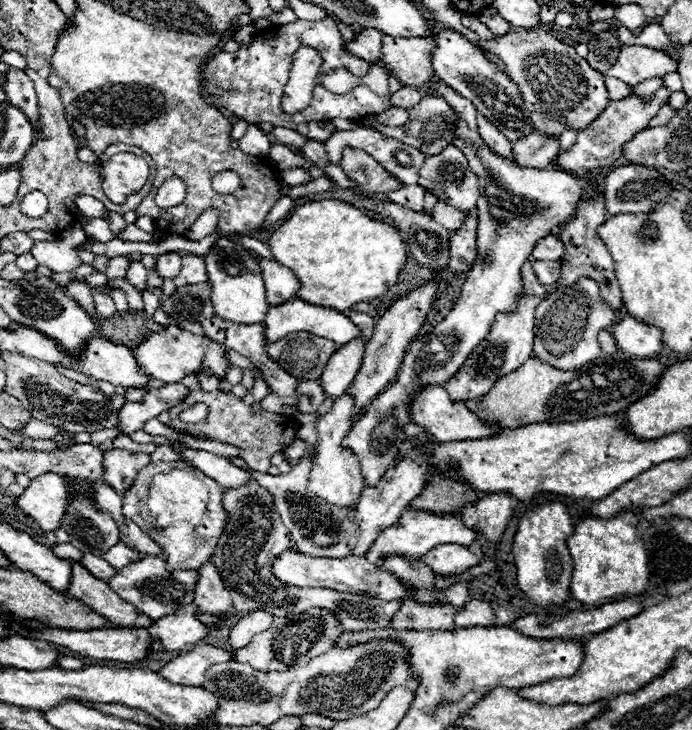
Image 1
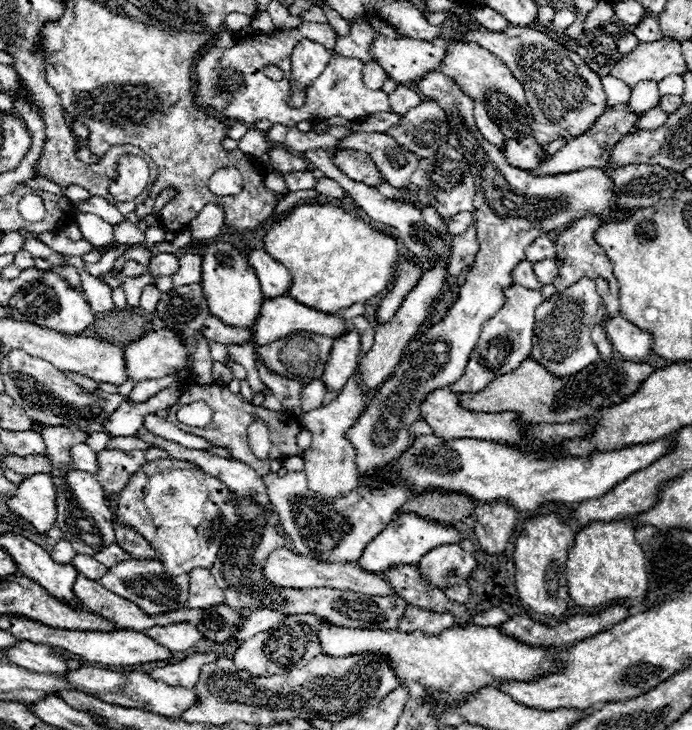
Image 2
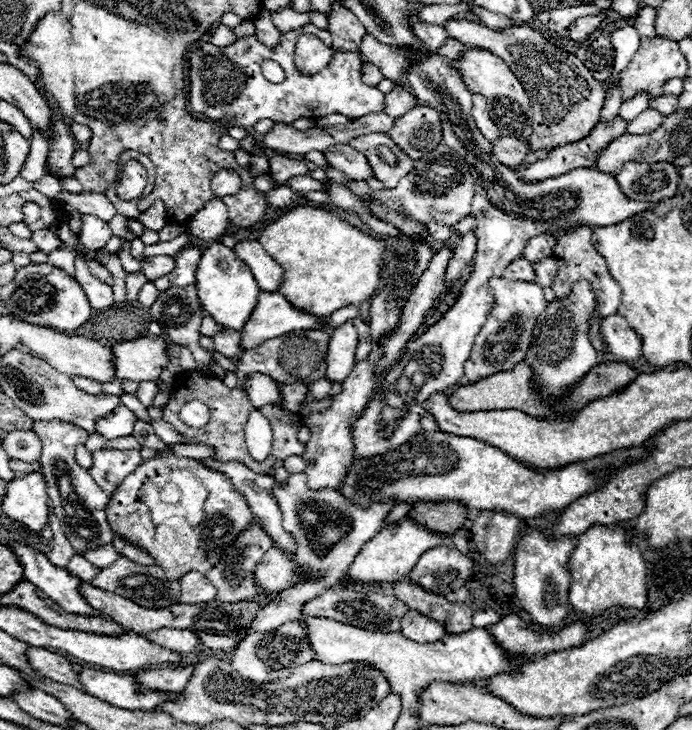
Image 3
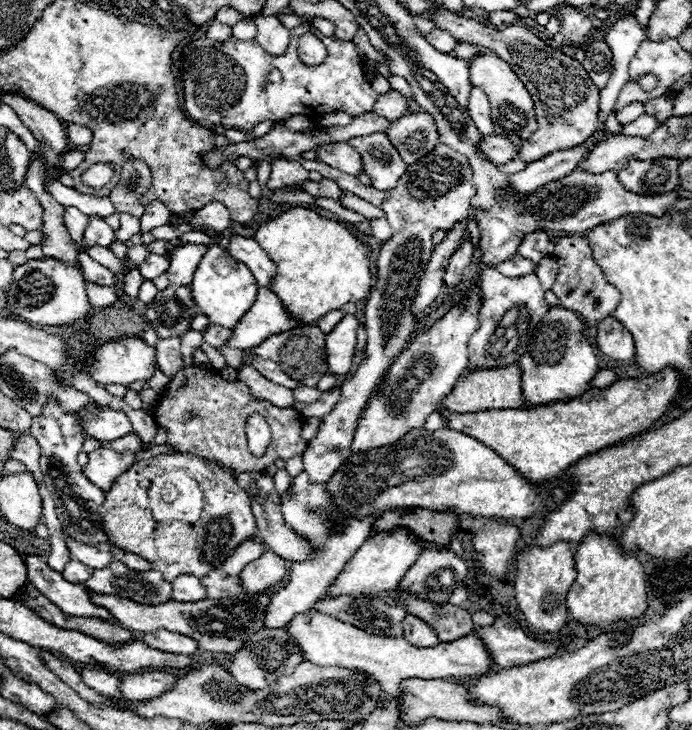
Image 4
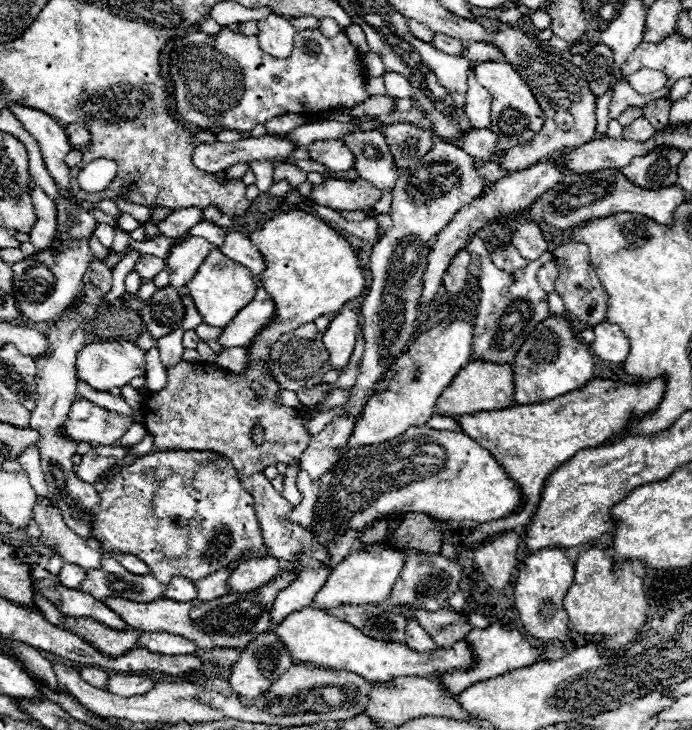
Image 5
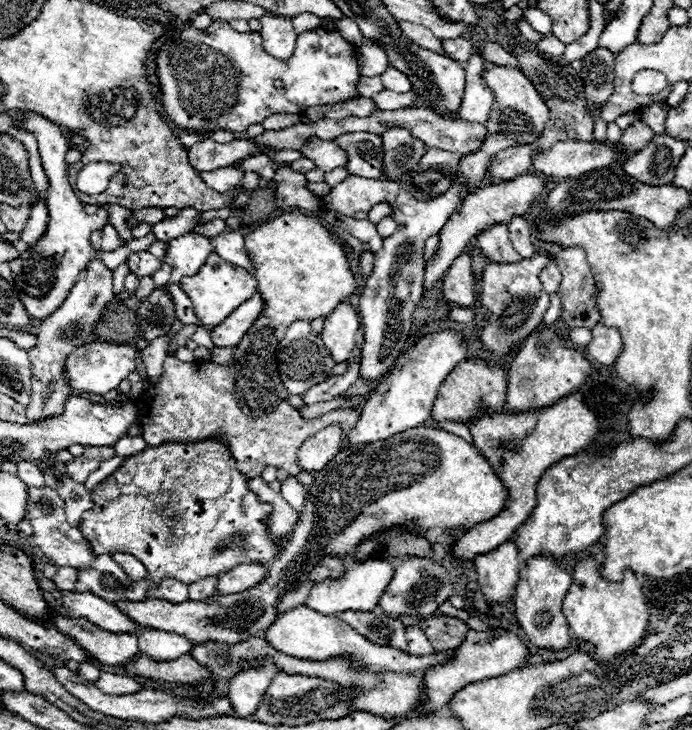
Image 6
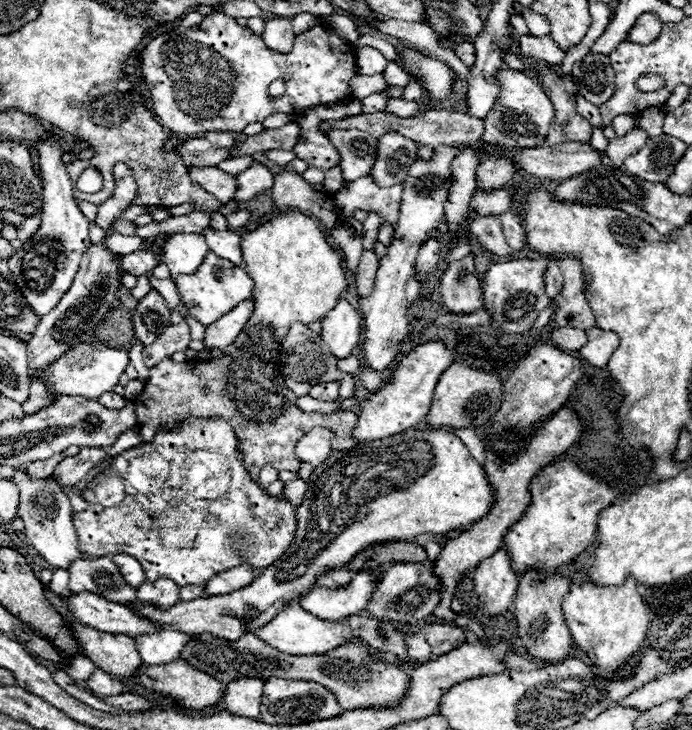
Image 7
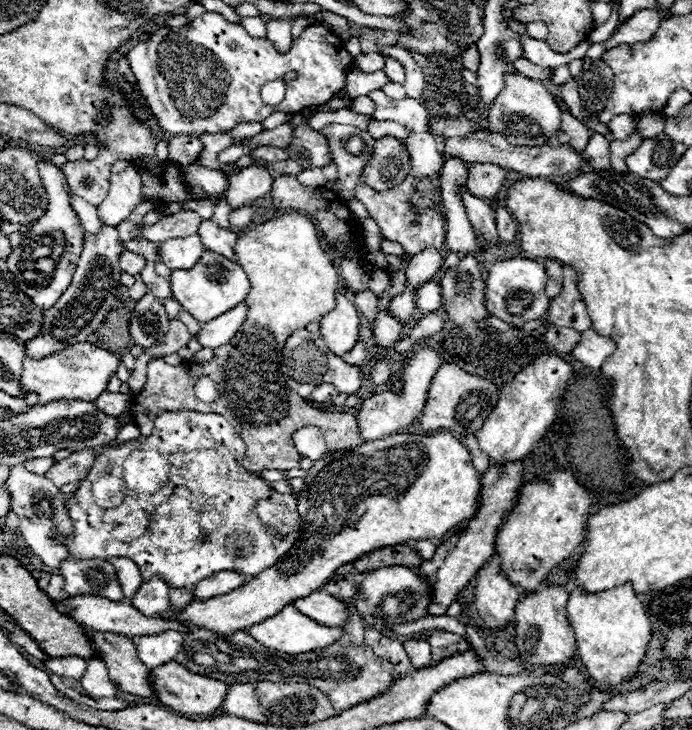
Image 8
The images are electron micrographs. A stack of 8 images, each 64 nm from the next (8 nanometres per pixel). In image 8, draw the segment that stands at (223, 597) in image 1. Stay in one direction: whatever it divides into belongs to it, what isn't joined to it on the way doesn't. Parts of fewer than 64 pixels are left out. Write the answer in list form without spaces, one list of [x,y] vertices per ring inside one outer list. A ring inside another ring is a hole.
[[[160,578],[146,580],[134,598],[130,598],[130,604],[140,610],[144,616],[166,616],[168,612],[168,586]]]

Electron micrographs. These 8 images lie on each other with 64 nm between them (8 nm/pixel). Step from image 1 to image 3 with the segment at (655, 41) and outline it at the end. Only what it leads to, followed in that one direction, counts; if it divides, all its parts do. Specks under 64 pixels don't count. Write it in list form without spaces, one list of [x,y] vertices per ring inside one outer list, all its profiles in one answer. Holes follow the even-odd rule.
[[[642,6],[634,18],[634,26],[638,28],[638,34],[644,36],[656,36],[654,32],[654,18],[656,18],[656,10],[650,6]]]

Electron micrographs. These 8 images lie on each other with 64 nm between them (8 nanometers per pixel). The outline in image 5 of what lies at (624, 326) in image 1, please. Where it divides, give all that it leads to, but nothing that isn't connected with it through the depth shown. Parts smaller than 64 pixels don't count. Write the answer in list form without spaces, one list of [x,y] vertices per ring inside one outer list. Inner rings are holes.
[[[604,320],[594,326],[594,342],[590,344],[590,350],[604,362],[622,362],[628,356],[630,342],[616,324]]]

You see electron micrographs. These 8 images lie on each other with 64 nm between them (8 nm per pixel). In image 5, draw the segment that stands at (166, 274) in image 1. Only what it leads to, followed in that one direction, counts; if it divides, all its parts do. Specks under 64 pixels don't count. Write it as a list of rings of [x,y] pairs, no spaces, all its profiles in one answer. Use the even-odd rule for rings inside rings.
[[[142,254],[134,266],[134,270],[140,274],[140,278],[154,278],[160,270],[164,270],[166,264],[164,260],[156,258],[156,256],[150,256],[150,254]]]

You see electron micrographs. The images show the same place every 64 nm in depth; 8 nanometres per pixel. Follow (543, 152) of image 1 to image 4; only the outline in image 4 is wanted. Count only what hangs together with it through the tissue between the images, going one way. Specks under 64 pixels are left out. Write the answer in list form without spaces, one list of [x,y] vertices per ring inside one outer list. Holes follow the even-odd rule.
[[[482,136],[482,142],[478,142],[478,150],[482,150],[482,158],[490,158],[494,164],[506,164],[516,158],[516,146],[512,146],[502,136]]]

